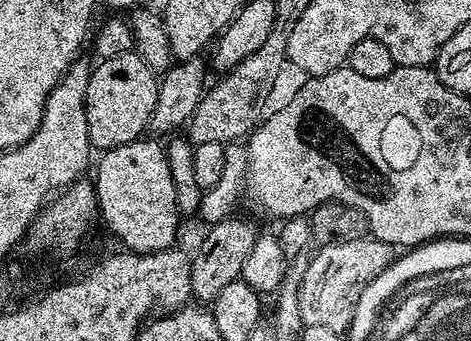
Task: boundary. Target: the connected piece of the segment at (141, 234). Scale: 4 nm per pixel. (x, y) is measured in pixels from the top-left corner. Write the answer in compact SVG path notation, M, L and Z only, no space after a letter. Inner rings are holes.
M142 136L137 139L136 142L128 142L123 144L119 148L111 148L104 151L100 155L101 158L96 159L95 170L97 166L97 178L95 177L95 189L97 192L97 209L99 211L100 221L105 221L105 226L122 242L126 251L134 254L150 254L151 252L159 252L160 250L170 249L174 245L173 242L177 238L177 218L179 219L179 211L177 209L177 201L175 200L175 184L171 180L171 168L169 167L169 161L165 159L165 146L162 143L148 142L148 137Z

